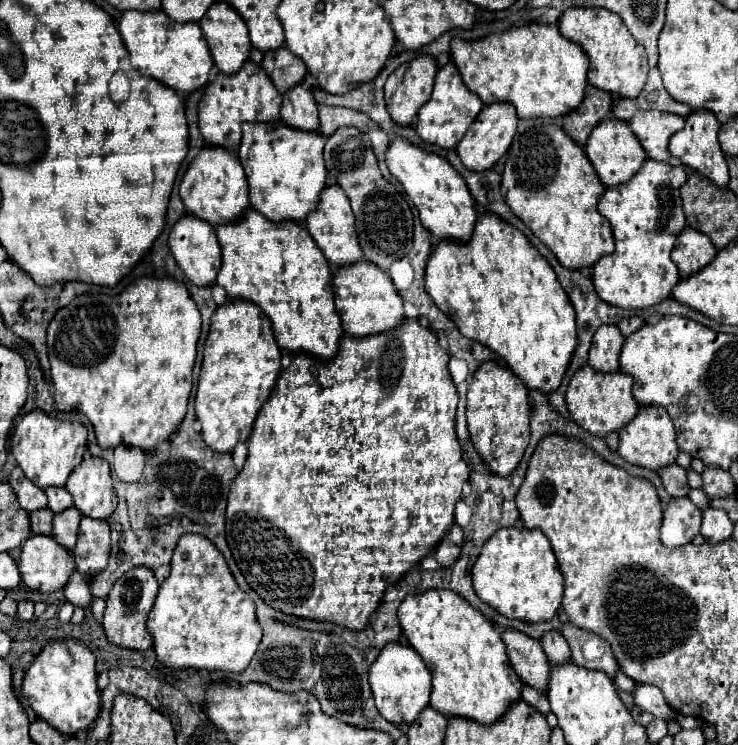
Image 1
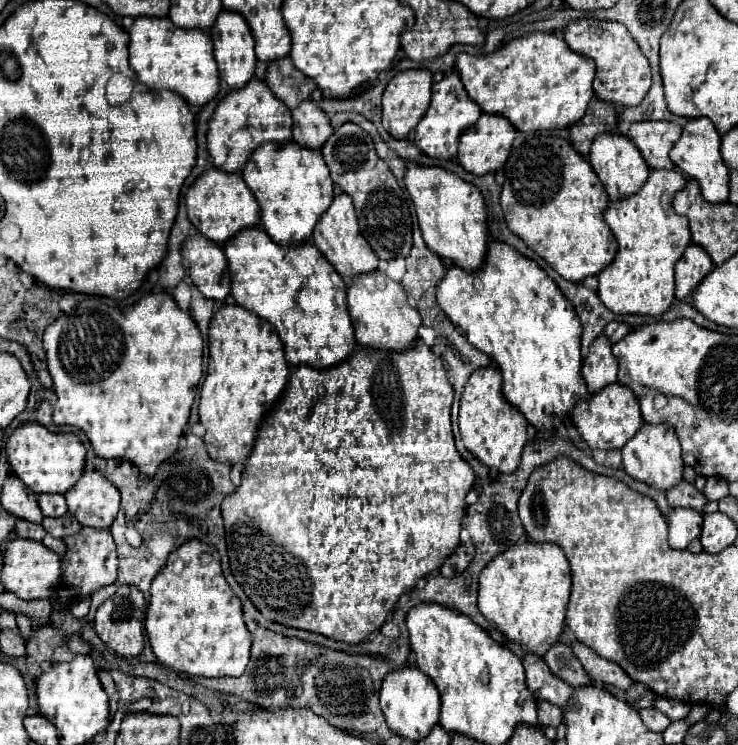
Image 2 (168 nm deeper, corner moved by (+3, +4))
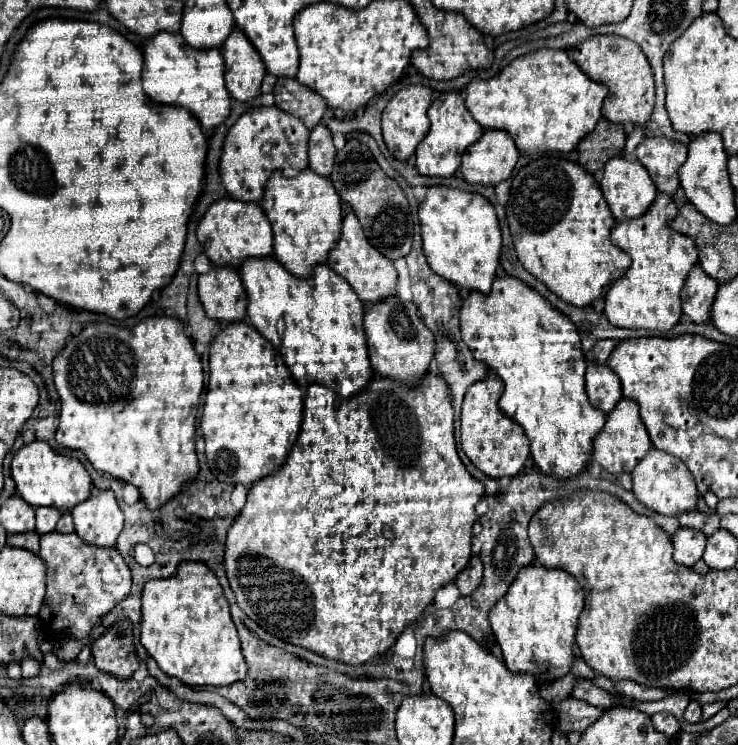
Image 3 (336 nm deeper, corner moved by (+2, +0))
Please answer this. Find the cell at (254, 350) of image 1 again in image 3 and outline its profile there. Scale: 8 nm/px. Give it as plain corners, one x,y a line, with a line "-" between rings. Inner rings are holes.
227,324
211,342
209,350
209,386
201,416
201,430
207,442
207,464
213,476
229,484
245,484
247,488
259,478
275,472
287,458
287,452
297,440
303,418
303,392
291,380
291,372
283,364
283,356
265,340
251,324

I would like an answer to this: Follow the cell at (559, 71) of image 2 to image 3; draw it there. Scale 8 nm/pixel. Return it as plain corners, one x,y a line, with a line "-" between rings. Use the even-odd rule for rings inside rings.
539,48
525,56
515,58
509,62
497,76
483,80
473,78
465,88
465,106
471,116
481,124
485,130
505,130
515,140
517,148
525,154
535,152
569,152
577,146
577,142
589,134
599,116
601,104
607,96
607,88
599,82
593,82
571,58
565,50
555,48

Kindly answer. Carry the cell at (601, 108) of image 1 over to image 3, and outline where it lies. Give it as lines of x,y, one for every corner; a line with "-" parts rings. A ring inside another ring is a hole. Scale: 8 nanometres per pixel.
599,118
597,128
593,132
589,132
577,144
579,164
589,174
597,174
609,158
621,154
623,146
625,146
623,126
615,124
615,122
607,120
607,118

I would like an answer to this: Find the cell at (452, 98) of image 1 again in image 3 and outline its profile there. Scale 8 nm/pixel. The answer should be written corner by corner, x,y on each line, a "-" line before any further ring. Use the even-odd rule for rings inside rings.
445,92
441,94
428,109
428,118
430,122
427,136
419,142
415,150
415,166
419,174
425,176
443,176
449,178
461,164
461,154
481,138
483,128
475,122
475,118
469,114
463,102
461,92

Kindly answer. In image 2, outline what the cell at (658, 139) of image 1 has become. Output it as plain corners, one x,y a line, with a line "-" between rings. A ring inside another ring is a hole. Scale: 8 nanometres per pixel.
642,122
632,124
628,138
642,152
646,164
652,170
672,170
676,168
668,158
668,152
680,138
682,128
670,122

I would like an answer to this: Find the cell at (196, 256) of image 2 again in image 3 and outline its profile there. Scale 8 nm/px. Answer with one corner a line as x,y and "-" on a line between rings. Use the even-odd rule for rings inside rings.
215,268
199,276
199,300
213,320
235,322
245,316
247,296
235,268

